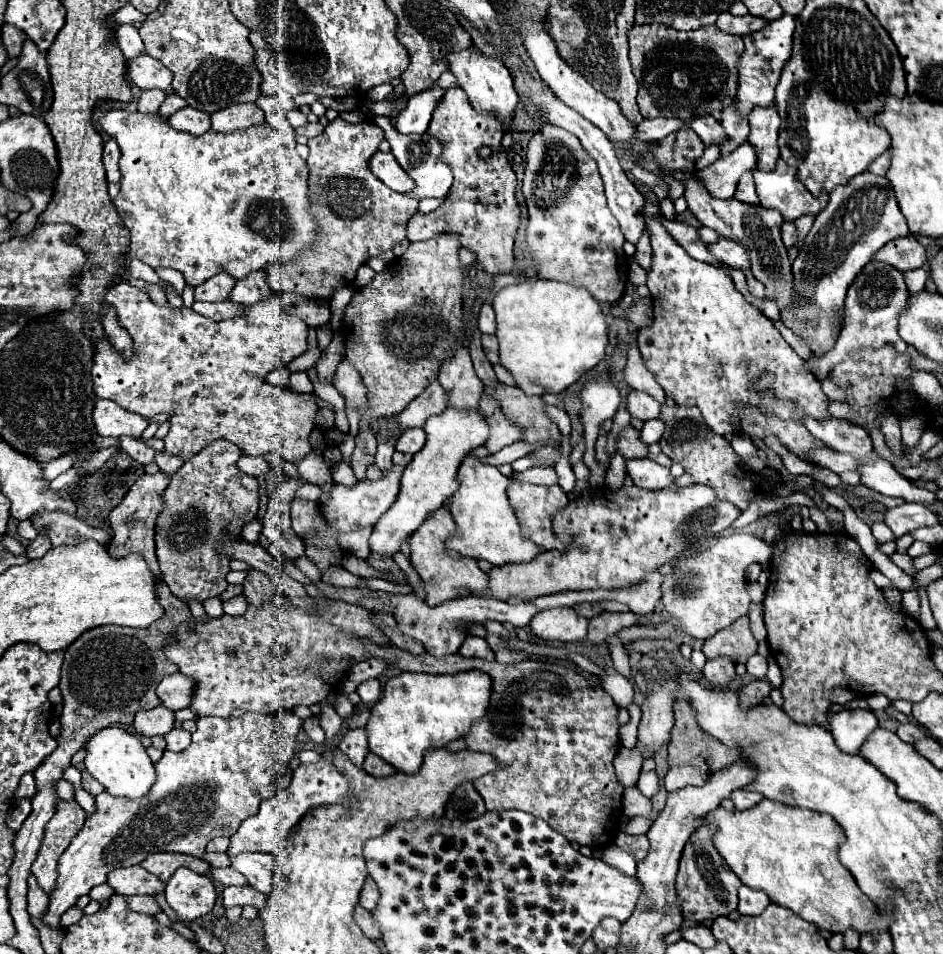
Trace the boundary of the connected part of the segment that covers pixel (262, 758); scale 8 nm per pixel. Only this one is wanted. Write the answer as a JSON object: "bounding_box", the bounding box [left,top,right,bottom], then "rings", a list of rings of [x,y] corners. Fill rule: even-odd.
{"bounding_box":[43,714,295,928],"rings":[[[243,714],[239,718],[201,718],[193,732],[193,742],[183,752],[165,750],[163,758],[155,764],[157,780],[155,786],[141,798],[113,798],[101,792],[95,802],[95,812],[85,820],[81,832],[73,838],[69,848],[59,858],[57,888],[49,896],[49,908],[43,922],[61,928],[59,916],[75,906],[77,898],[89,894],[89,890],[107,880],[107,874],[115,868],[135,866],[145,860],[149,852],[181,852],[201,858],[209,840],[217,836],[233,836],[239,824],[259,810],[263,798],[277,792],[275,781],[295,756],[295,738],[277,736],[277,718],[263,714]]]}

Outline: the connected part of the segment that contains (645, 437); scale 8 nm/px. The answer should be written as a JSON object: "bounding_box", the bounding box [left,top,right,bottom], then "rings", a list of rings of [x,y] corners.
{"bounding_box":[641,420,665,444],"rings":[[[647,420],[643,430],[641,430],[641,440],[645,444],[653,444],[653,442],[659,442],[661,434],[665,430],[665,424],[661,420]]]}

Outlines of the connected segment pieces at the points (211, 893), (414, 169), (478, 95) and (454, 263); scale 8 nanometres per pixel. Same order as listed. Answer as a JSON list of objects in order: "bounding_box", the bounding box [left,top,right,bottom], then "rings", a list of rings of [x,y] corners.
[{"bounding_box":[165,868,215,922],"rings":[[[179,868],[167,880],[165,896],[179,918],[193,922],[211,912],[215,904],[215,886],[207,876],[189,868]]]},{"bounding_box":[387,134,453,198],"rings":[[[409,134],[409,136],[401,136],[401,138],[387,138],[391,142],[391,152],[395,154],[395,158],[399,160],[401,168],[415,180],[417,188],[413,190],[413,196],[417,198],[439,198],[445,196],[453,184],[453,172],[449,170],[449,166],[445,166],[445,162],[441,162],[441,154],[443,154],[443,146],[441,142],[437,142],[437,138],[431,138],[431,134]]]},{"bounding_box":[449,48,517,118],"rings":[[[469,48],[469,50],[459,50],[457,54],[449,54],[449,70],[455,74],[457,82],[461,84],[461,88],[467,92],[469,100],[473,102],[473,106],[477,110],[485,110],[491,114],[501,114],[503,118],[511,118],[515,108],[517,108],[517,92],[513,88],[513,78],[509,74],[509,70],[505,68],[505,64],[497,58],[487,58],[487,54],[483,54],[477,48]]]},{"bounding_box":[341,234,463,418],"rings":[[[457,234],[411,242],[407,252],[387,270],[375,274],[373,282],[359,288],[341,326],[345,358],[357,366],[367,386],[367,418],[397,416],[415,400],[433,378],[463,328],[463,266],[459,262],[461,242]]]}]

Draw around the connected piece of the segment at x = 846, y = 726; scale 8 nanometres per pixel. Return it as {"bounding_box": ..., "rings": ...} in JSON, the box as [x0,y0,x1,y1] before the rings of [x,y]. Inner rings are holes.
{"bounding_box":[829,710,877,754],"rings":[[[841,710],[829,716],[829,728],[843,752],[859,754],[869,734],[877,730],[877,718],[871,710]]]}

